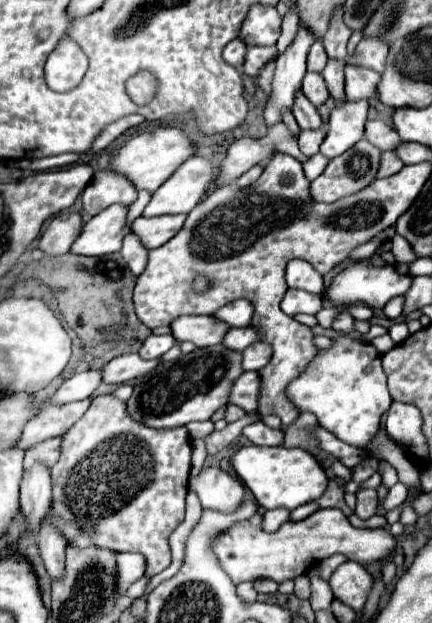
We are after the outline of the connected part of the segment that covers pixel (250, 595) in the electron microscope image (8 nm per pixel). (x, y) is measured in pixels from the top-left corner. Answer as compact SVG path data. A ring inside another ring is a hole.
M244 582L237 586L237 594L245 602L254 602L257 598L257 592L253 588L253 582Z

